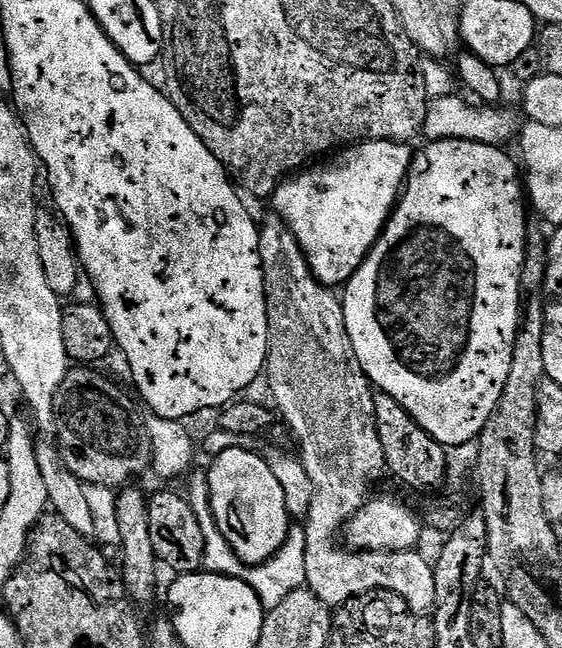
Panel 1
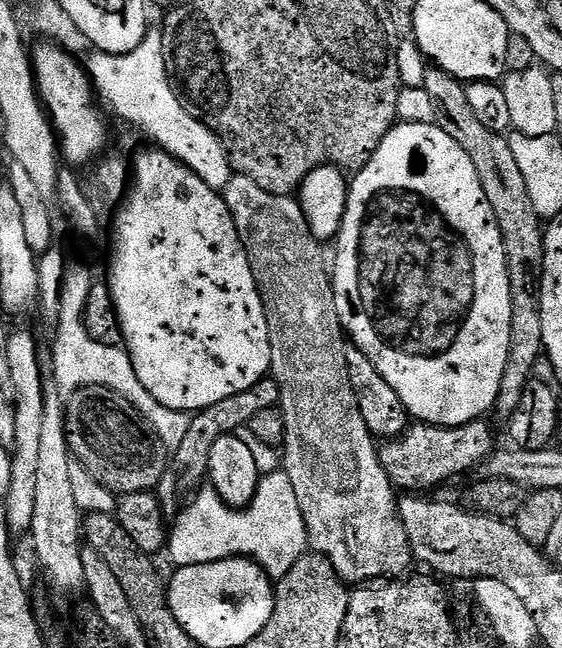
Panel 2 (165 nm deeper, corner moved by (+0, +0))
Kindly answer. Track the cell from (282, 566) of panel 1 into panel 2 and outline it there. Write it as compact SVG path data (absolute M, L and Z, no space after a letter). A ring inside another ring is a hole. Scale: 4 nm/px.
M283 470L261 475L260 485L254 498L244 508L230 507L211 486L201 487L189 500L192 501L189 504L187 501L175 517L176 525L174 523L171 525L166 545L166 555L168 554L173 560L176 568L213 564L219 560L247 558L255 560L268 575L268 579L275 582L286 574L290 574L290 566L294 566L294 562L298 562L298 558L302 558L309 551L306 522L302 518L302 506L298 506L294 486L290 486L290 478Z

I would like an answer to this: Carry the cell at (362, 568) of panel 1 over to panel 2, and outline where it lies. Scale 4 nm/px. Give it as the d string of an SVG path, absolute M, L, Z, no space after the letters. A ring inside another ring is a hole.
M233 175L231 182L224 187L222 195L226 206L230 210L230 214L234 218L234 226L238 230L238 238L242 238L242 246L250 258L250 270L254 274L260 297L264 303L268 333L270 334L270 346L272 347L270 376L271 379L278 382L280 387L278 407L284 413L284 421L286 422L286 438L284 439L282 449L282 470L290 478L290 486L294 486L294 494L298 498L298 506L302 506L302 518L306 522L309 549L319 554L319 556L325 556L330 562L330 566L334 566L334 570L339 576L352 586L369 580L403 577L409 571L407 568L414 564L412 547L408 544L406 530L400 521L397 489L390 482L390 478L382 466L380 448L373 437L372 431L366 426L366 422L362 418L362 410L358 410L358 398L350 386L350 370L346 366L346 354L348 353L349 345L346 343L346 333L342 322L338 318L338 306L334 298L334 290L332 289L330 264L329 261L328 264L324 261L325 245L313 236L310 226L304 217L304 211L299 199L292 196L275 196L266 190L262 190L262 186L255 184L251 178L238 175Z

